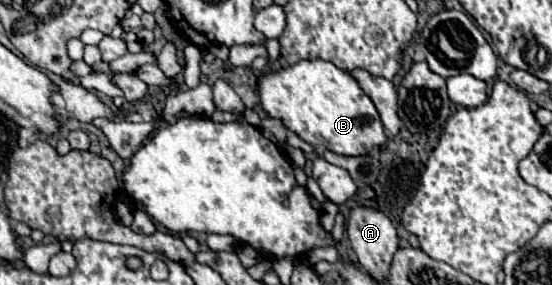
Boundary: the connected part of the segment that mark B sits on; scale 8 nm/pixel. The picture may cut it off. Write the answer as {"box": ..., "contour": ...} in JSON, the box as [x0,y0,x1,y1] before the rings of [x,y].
{"box":[256,61,386,155],"contour":[[[298,61],[290,67],[270,71],[258,79],[256,93],[268,117],[280,119],[286,129],[314,147],[324,147],[340,155],[366,155],[372,147],[384,147],[386,143],[380,115],[370,97],[350,73],[328,61]]]}

